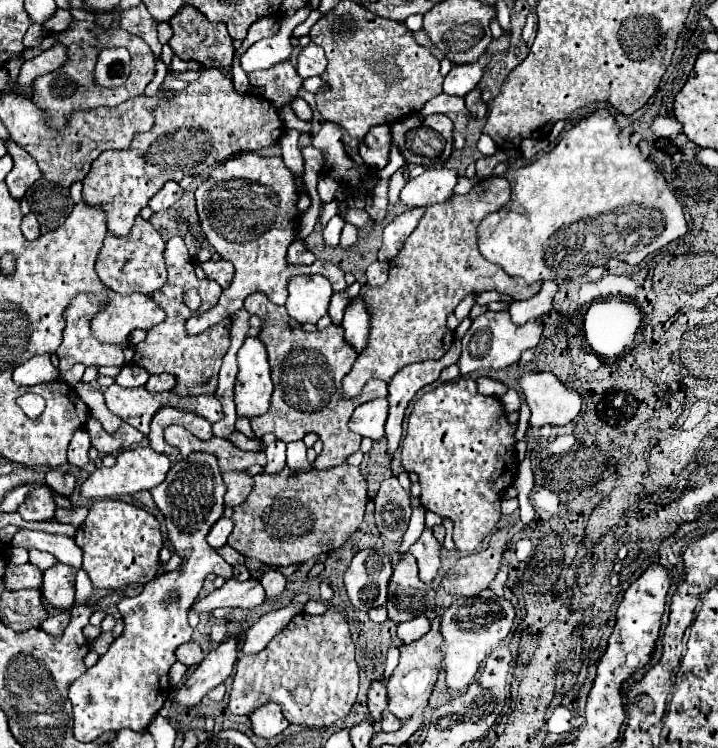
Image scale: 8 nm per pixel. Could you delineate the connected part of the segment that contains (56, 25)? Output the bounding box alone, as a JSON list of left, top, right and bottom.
[44,9,72,33]

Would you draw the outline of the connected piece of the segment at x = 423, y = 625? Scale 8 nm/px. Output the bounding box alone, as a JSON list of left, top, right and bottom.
[398,615,430,643]

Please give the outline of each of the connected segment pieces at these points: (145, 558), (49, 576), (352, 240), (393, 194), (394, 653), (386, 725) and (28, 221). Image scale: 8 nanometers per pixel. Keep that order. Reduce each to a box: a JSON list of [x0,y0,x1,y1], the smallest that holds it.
[[74,499,162,591],[42,563,76,611],[339,223,359,249],[390,169,406,203],[384,647,400,682],[378,709,402,731],[22,213,40,241]]

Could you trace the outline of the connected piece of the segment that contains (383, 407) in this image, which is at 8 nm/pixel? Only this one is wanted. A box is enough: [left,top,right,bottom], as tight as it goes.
[350,399,388,441]

